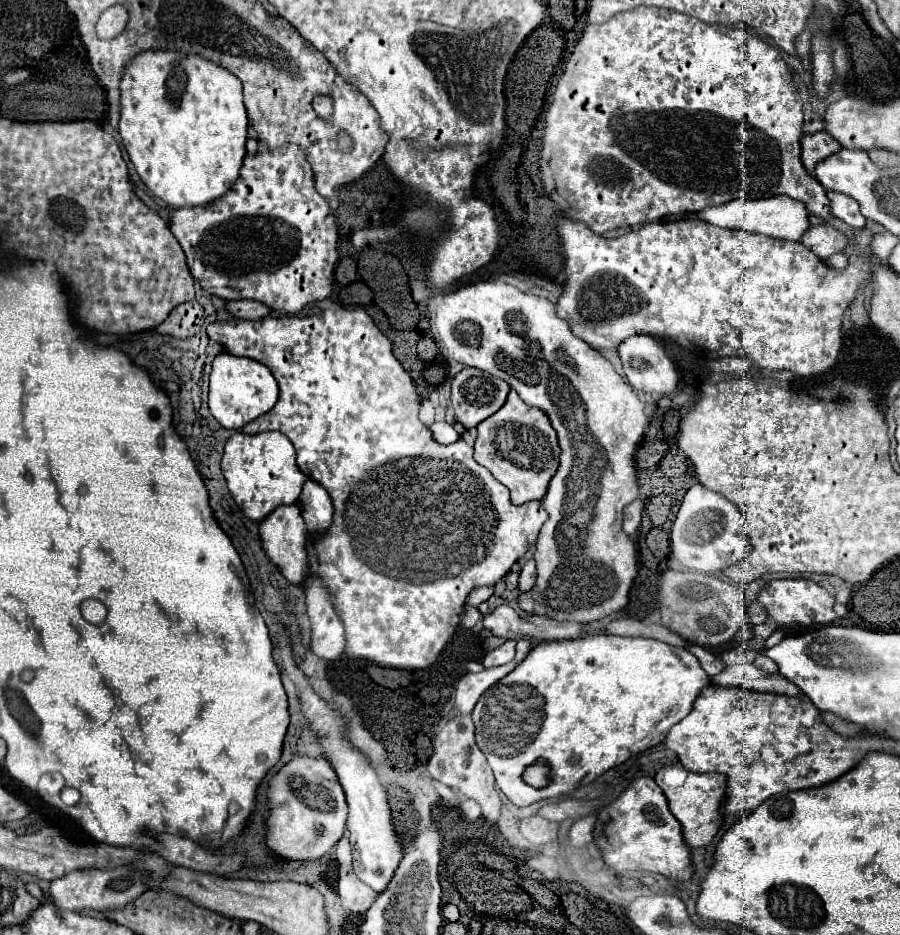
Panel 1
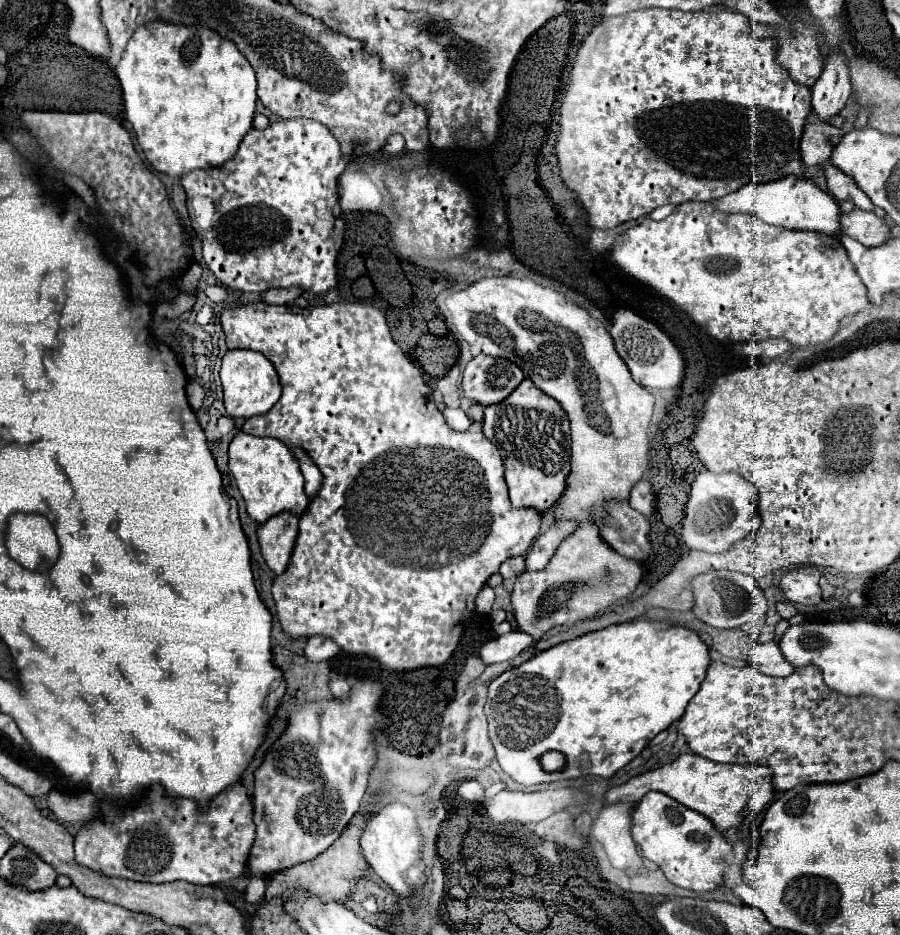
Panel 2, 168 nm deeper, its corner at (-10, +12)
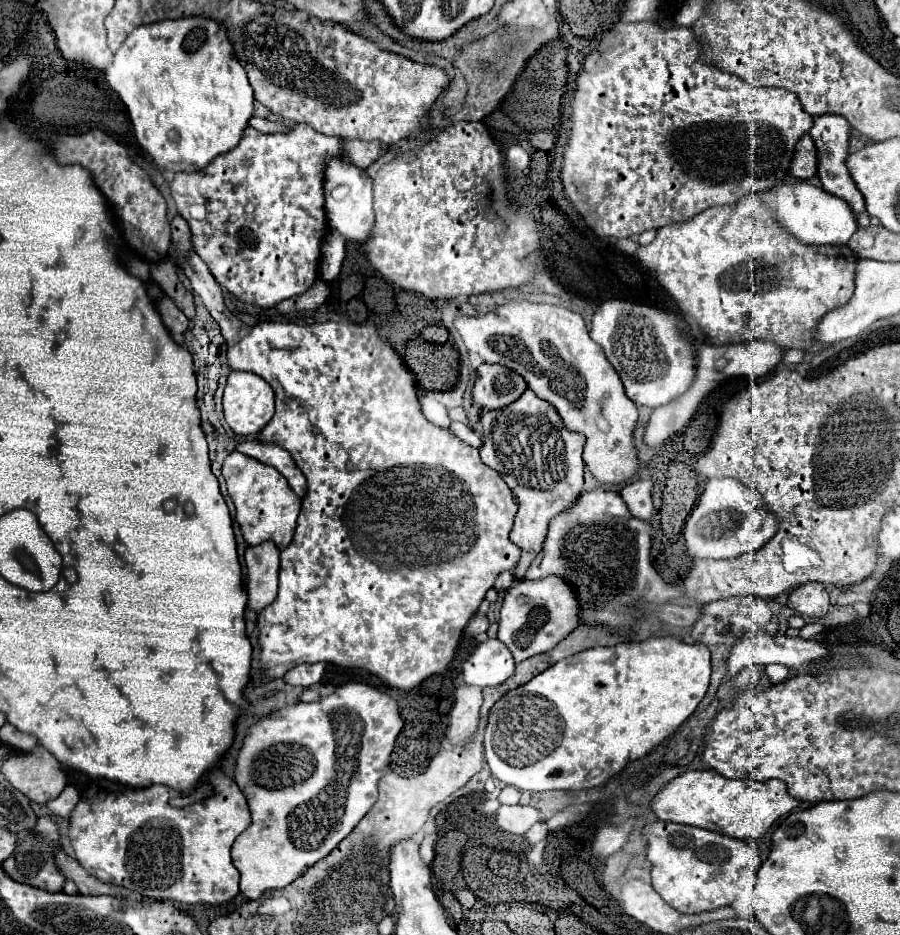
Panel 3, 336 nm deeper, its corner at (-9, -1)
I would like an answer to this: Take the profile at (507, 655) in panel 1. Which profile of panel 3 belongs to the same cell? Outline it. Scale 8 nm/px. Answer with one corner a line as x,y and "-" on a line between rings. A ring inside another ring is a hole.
488,639
470,653
462,665
462,677
468,685
490,687
504,683
514,673
514,657
498,639

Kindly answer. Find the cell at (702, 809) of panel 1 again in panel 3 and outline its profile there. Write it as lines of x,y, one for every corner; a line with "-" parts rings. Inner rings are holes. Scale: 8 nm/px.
714,769
686,771
684,775
668,783
652,801
652,809
660,821
686,823
736,839
764,837
776,819
794,811
798,805
800,801
788,795
788,787
780,779
768,779
766,783
754,779
734,781
726,779

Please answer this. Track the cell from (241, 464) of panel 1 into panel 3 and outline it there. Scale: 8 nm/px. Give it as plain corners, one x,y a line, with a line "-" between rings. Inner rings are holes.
232,451
222,465
222,475
226,479
228,495
236,507
236,521
240,525
242,537
248,545
260,545
264,541
274,541
278,549
288,547
294,537
296,517
300,513
300,497
288,487
284,477
268,465
254,461
252,457

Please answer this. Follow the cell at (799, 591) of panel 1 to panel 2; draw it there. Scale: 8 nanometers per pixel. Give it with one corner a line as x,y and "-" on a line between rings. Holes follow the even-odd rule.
801,566
785,572
779,588
787,602
817,606
823,600
819,578
821,578
821,572
815,566

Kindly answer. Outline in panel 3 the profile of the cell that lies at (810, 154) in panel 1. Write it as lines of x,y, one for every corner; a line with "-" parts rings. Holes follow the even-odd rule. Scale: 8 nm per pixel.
804,135
794,149
790,173
798,179
810,179
816,175
816,149
810,135

